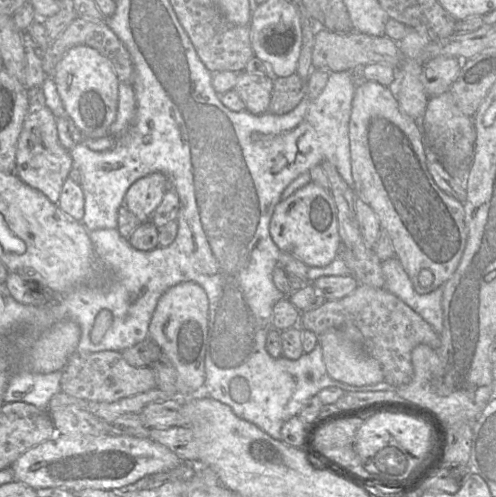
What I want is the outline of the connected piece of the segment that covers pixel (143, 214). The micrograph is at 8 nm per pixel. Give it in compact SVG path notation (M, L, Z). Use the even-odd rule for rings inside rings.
M163 173L148 174L131 184L125 193L123 206L141 223L149 221L168 188L169 182Z

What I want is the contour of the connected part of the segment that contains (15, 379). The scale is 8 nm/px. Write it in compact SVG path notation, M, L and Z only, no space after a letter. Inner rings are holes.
M20 370L8 381L4 402L25 402L47 410L50 399L61 391L62 371L48 374Z

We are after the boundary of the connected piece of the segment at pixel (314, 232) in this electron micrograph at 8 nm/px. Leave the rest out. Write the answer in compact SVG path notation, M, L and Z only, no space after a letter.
M312 181L275 206L269 232L281 252L295 256L308 267L327 266L340 255L342 245L338 234L335 201L329 190Z

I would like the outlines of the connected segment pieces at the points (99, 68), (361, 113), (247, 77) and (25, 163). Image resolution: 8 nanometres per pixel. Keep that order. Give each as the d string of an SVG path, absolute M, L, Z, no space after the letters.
M77 45L63 55L52 79L64 109L81 135L91 139L109 136L109 127L117 113L119 85L111 62L97 50Z
M362 80L355 86L349 120L351 172L356 195L377 215L380 226L391 238L395 256L419 294L443 286L454 274L462 258L466 240L463 203L446 194L434 182L429 170L429 154L420 123L404 114L388 87Z
M244 70L238 73L234 90L245 104L245 110L261 115L268 112L273 82L265 73L250 73Z
M43 105L33 107L27 114L16 146L14 173L27 185L42 192L57 204L64 181L73 168L69 151L58 138L56 120L51 110Z

